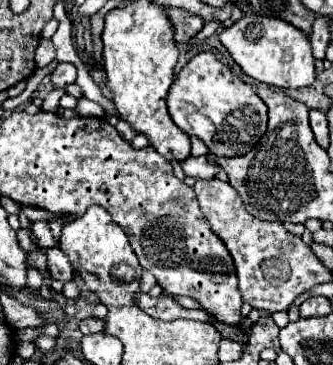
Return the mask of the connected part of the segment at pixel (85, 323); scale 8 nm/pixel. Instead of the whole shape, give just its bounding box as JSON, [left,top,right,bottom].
[80,318,105,335]

